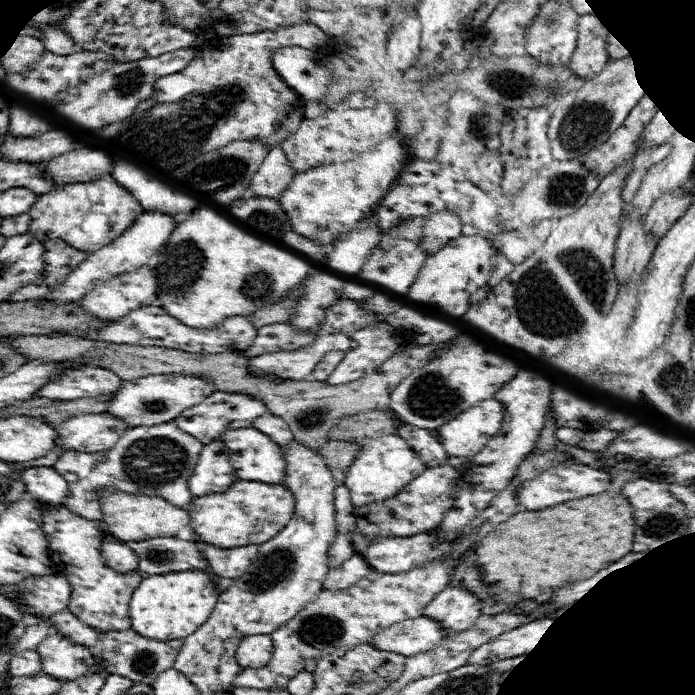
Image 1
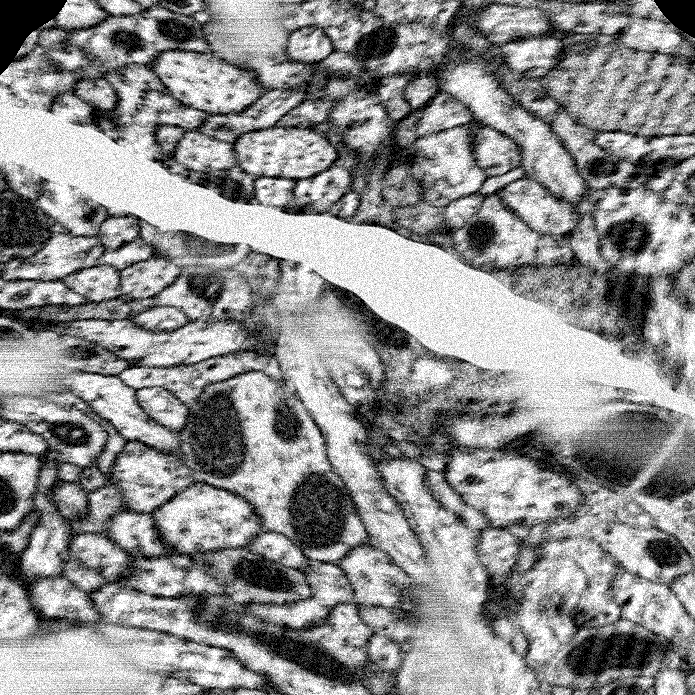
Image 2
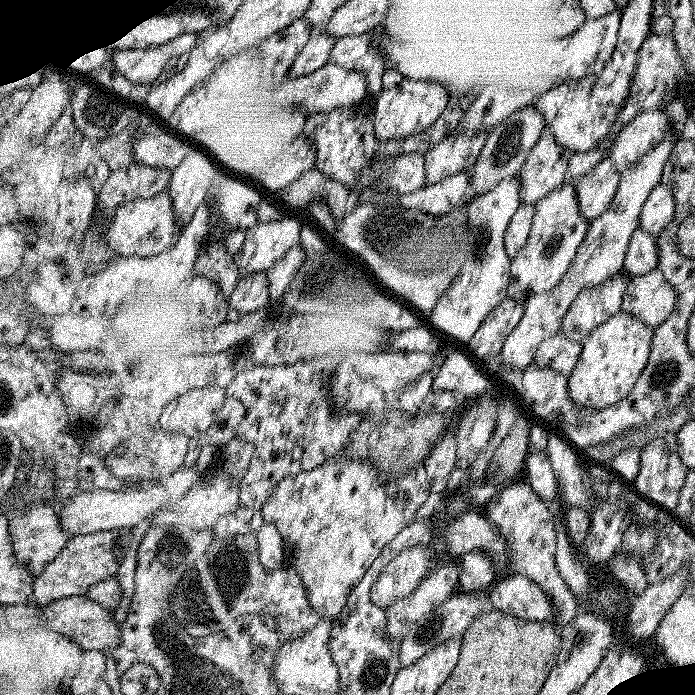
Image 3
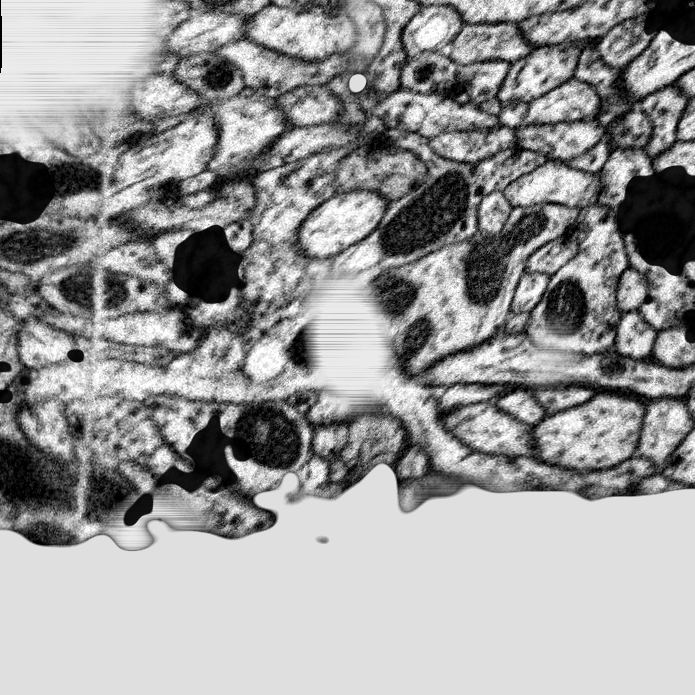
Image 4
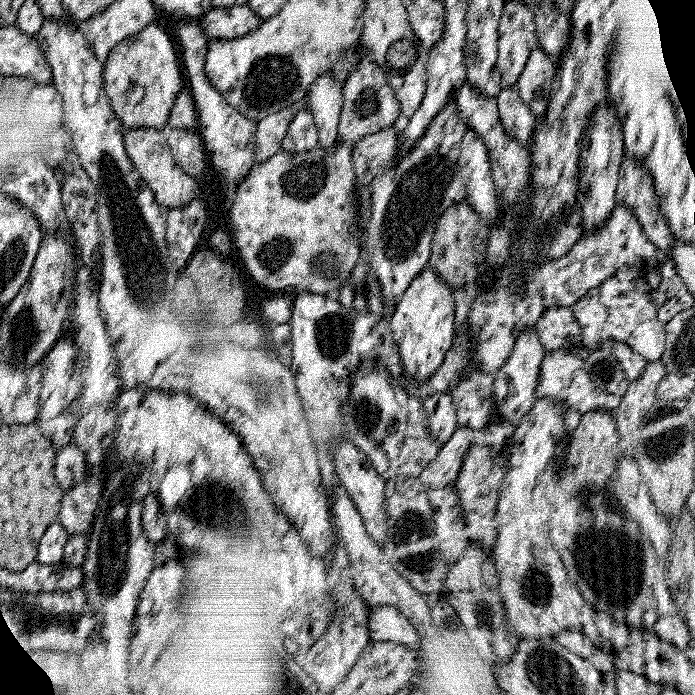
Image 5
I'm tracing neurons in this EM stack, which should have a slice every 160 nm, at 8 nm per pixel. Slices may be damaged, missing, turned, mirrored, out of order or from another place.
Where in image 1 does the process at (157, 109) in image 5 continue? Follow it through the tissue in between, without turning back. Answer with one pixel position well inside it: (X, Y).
(244, 513)

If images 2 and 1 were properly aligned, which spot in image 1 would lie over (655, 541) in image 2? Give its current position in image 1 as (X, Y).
(568, 196)

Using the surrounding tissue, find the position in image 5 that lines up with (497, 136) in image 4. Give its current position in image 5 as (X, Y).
(470, 103)

